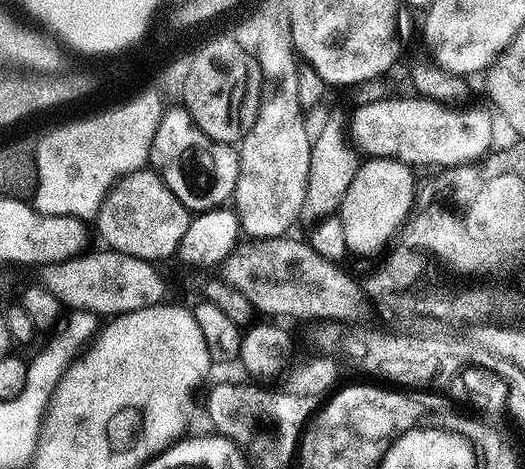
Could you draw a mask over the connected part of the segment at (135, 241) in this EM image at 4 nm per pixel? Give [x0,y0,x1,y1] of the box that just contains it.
[93,168,192,264]

